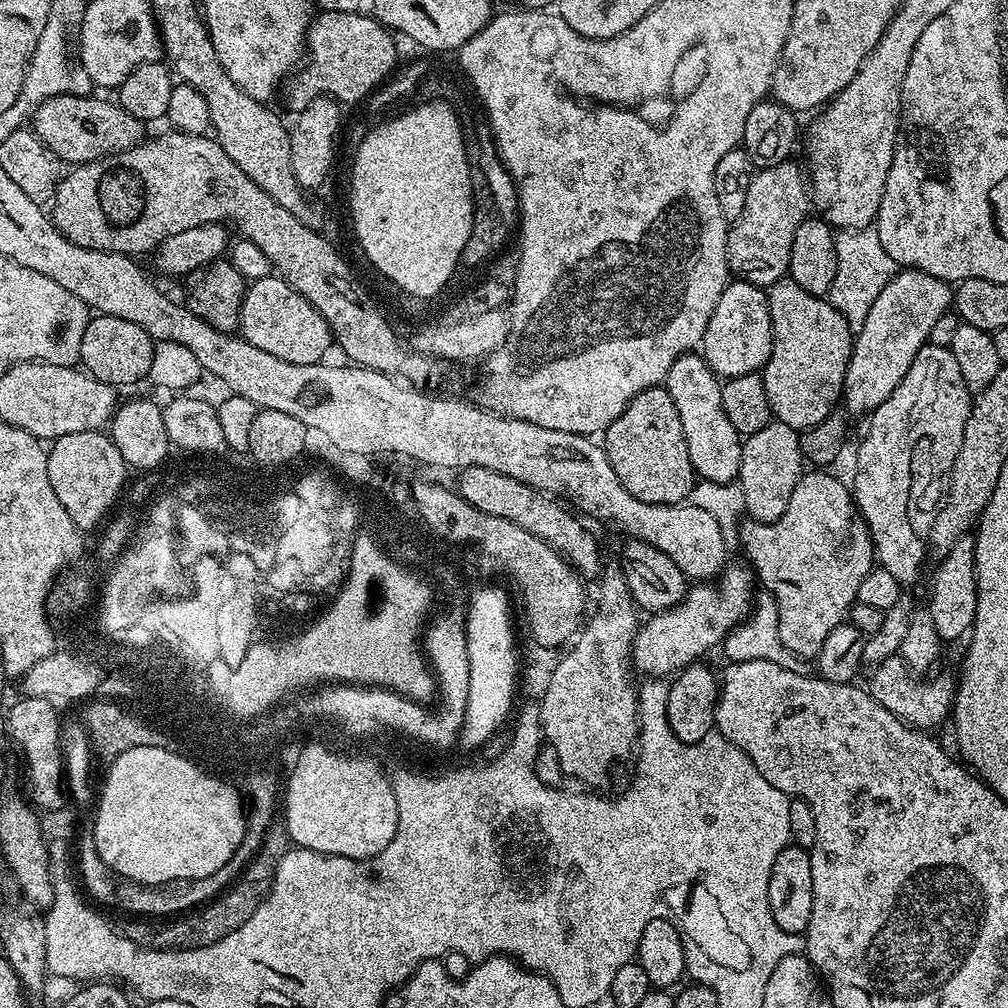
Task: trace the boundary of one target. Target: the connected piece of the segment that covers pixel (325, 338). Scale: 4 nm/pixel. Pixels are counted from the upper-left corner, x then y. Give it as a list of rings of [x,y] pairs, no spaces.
[[[279,274],[251,281],[247,285],[238,332],[250,342],[250,346],[258,346],[258,350],[266,350],[266,354],[274,354],[274,358],[286,358],[286,362],[295,364],[321,363],[327,357],[324,355],[328,347],[334,344],[326,318]]]

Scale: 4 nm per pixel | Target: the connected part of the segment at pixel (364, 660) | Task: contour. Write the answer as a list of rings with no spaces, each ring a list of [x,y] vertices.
[[[369,540],[358,541],[356,572],[352,572],[348,592],[340,596],[340,604],[325,607],[316,617],[311,629],[306,630],[305,636],[298,636],[296,640],[288,636],[288,644],[254,649],[252,656],[248,656],[248,665],[242,674],[228,676],[224,672],[216,672],[216,685],[222,703],[234,703],[239,707],[241,714],[249,716],[252,711],[268,708],[272,700],[283,705],[289,698],[303,693],[303,688],[308,688],[311,684],[375,686],[387,688],[410,700],[431,701],[437,691],[437,684],[422,647],[422,633],[426,628],[424,619],[432,608],[432,592],[415,574],[417,573],[409,570],[403,563],[388,564],[387,558],[380,556],[379,550],[372,548]]]

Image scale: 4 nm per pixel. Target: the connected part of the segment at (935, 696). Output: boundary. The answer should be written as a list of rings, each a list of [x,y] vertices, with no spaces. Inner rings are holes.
[[[899,654],[886,658],[886,662],[882,662],[878,667],[871,669],[872,676],[866,683],[867,691],[872,693],[873,698],[882,706],[886,706],[886,710],[890,710],[890,714],[894,714],[898,719],[909,724],[912,728],[919,728],[921,730],[936,730],[943,720],[949,719],[952,711],[952,702],[956,699],[956,685],[958,683],[957,677],[952,676],[936,676],[933,680],[924,680],[928,678],[921,678],[912,669],[906,666],[906,662]]]

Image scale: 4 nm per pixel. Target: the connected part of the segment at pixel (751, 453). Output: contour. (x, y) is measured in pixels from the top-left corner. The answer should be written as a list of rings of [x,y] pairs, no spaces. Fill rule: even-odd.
[[[773,420],[743,441],[738,485],[743,490],[745,513],[764,524],[775,524],[789,505],[794,486],[804,472],[804,459],[797,429]]]

